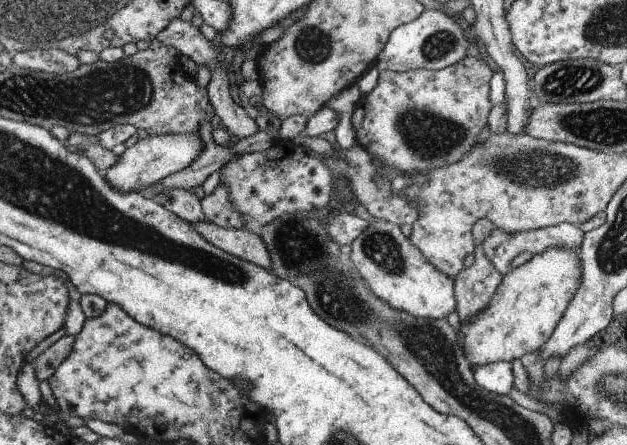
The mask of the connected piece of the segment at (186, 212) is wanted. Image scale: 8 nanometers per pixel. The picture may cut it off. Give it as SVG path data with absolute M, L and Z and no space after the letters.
M182 188L164 190L164 192L156 194L153 201L162 208L167 208L168 212L187 223L196 224L196 222L206 220L206 217L202 214L198 198L190 193L190 190L182 190Z

